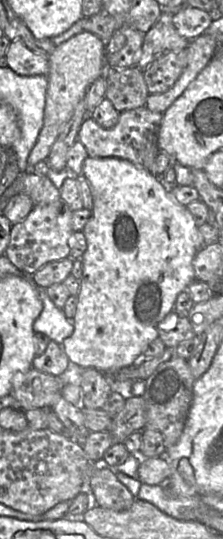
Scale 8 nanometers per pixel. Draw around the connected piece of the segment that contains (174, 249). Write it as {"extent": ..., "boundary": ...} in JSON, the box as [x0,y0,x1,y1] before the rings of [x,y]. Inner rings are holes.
{"extent":[63,158,202,400],"boundary":[[[92,158],[84,160],[82,175],[88,180],[93,195],[93,210],[89,221],[84,226],[82,232],[87,241],[87,249],[82,256],[83,274],[78,293],[78,305],[75,314],[75,327],[71,336],[63,341],[64,350],[69,360],[78,366],[88,369],[94,368],[104,373],[113,391],[118,392],[125,400],[132,395],[133,380],[117,381],[111,373],[134,364],[139,356],[144,353],[148,345],[159,336],[160,323],[174,311],[174,305],[178,294],[188,288],[195,280],[194,259],[202,249],[202,241],[199,227],[196,225],[191,213],[186,206],[179,204],[171,193],[157,179],[157,176],[150,173],[145,168],[136,165],[128,160],[120,158]]]}

